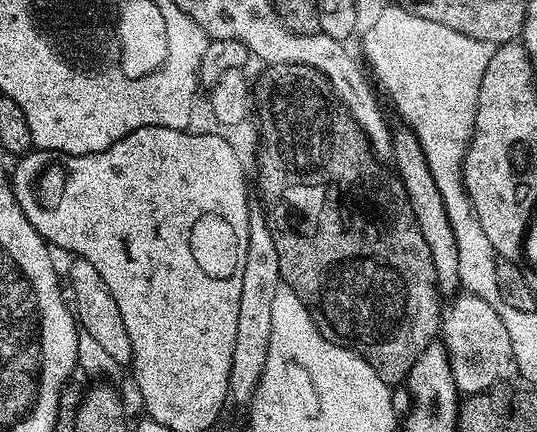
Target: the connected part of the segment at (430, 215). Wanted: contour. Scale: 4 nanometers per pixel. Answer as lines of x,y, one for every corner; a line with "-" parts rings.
401,130
391,139
391,153
393,155
394,169
397,178
403,183
403,190
411,201
413,216
421,228
421,236
425,236
425,244
429,244
429,252
433,256
433,268
437,272
440,287
453,288
459,286
459,273
457,272
457,236
453,236
453,228
449,224
449,216
445,212
445,200
437,188
437,180
429,172
429,164
425,160
423,146
419,143
414,131

